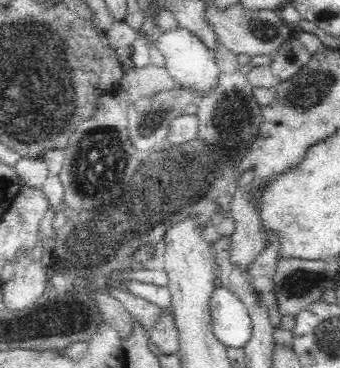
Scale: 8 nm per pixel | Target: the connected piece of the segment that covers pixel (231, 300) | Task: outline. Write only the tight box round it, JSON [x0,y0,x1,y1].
[210,283,252,348]

